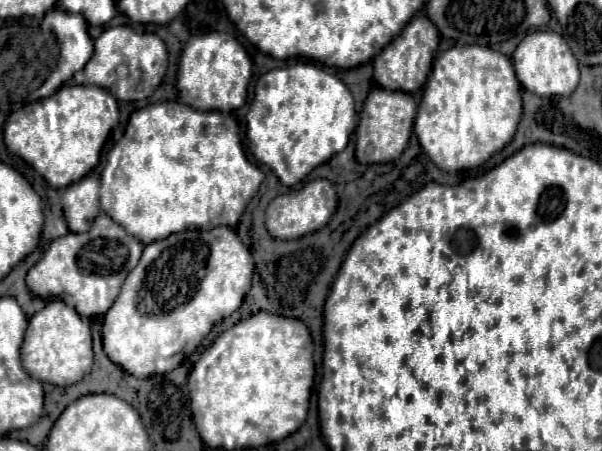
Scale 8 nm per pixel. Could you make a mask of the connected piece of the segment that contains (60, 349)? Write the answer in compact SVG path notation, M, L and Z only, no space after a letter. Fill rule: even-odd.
M59 299L49 301L39 313L35 313L29 319L29 327L25 331L25 339L23 339L23 345L21 345L21 361L23 361L25 371L39 381L47 381L47 383L53 383L53 385L59 385L59 387L67 387L67 385L81 381L91 371L94 364L92 329L95 319L101 319L99 332L99 335L101 335L102 318L81 318L75 313L73 307L65 305L63 301L59 301Z

